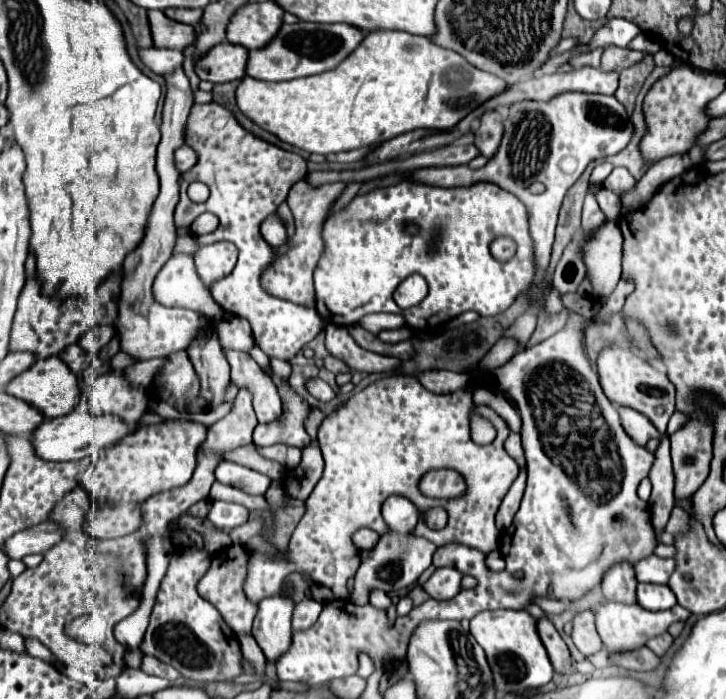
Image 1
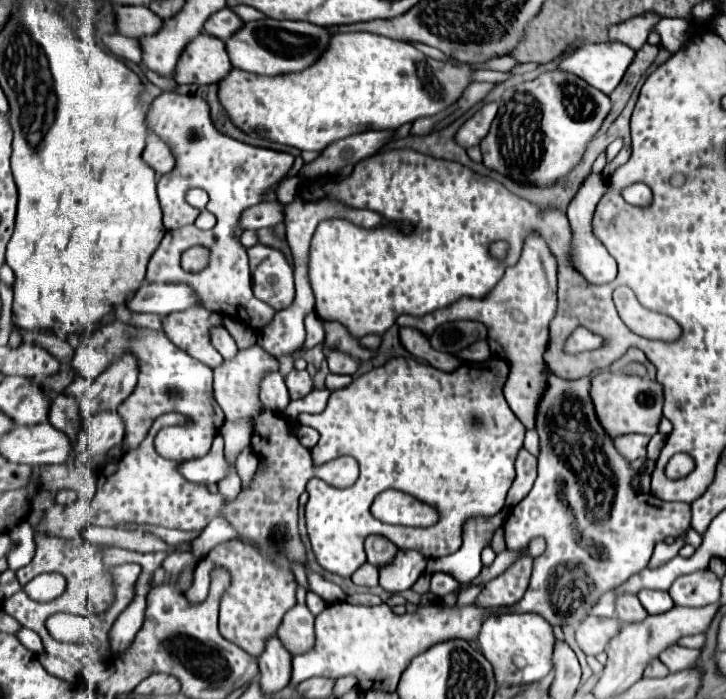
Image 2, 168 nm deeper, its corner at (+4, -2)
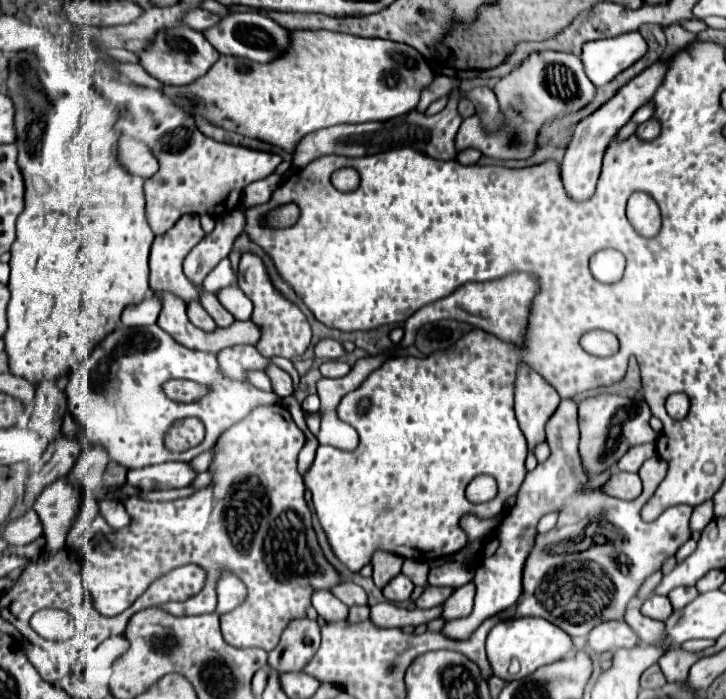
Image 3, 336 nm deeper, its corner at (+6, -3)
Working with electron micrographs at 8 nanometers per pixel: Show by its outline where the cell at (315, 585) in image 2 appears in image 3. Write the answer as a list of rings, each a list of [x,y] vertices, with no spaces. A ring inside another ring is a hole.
[[[340,582],[340,584],[336,584],[334,588],[330,588],[330,592],[332,592],[336,598],[340,598],[346,606],[368,604],[366,592],[364,592],[360,586],[356,586],[354,582]]]

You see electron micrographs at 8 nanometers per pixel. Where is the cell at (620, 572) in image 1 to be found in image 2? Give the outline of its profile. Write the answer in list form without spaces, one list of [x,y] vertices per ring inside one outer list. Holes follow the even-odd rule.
[[[622,595],[616,601],[616,617],[622,623],[634,623],[646,619],[646,609],[640,605],[636,595]]]

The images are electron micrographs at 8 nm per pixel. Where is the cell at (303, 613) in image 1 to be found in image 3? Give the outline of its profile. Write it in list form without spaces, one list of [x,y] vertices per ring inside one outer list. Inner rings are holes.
[[[294,618],[282,632],[278,646],[268,654],[270,668],[278,672],[300,672],[320,646],[320,628],[316,620]]]

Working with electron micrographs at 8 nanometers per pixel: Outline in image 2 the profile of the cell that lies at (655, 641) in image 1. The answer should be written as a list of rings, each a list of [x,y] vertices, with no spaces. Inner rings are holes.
[[[672,645],[660,653],[660,661],[670,669],[670,673],[678,673],[688,667],[694,667],[698,657],[700,657],[700,649],[686,649],[680,645]]]

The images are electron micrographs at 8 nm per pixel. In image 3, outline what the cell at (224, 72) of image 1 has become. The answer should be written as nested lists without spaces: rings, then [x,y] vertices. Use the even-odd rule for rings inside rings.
[[[184,24],[184,28],[172,28],[172,32],[164,32],[164,36],[160,36],[160,40],[156,40],[156,44],[152,44],[152,48],[144,52],[144,56],[140,56],[140,64],[150,76],[160,80],[162,84],[186,86],[198,80],[200,76],[204,76],[218,62],[218,58],[220,54],[204,38],[204,34]]]

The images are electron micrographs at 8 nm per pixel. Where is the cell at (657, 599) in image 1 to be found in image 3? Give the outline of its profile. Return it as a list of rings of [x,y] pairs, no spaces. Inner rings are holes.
[[[650,596],[644,600],[640,610],[656,620],[666,620],[672,614],[672,604],[666,596]]]

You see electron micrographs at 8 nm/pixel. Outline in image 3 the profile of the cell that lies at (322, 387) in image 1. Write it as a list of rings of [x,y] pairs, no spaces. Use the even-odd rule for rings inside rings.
[[[270,366],[270,368],[266,370],[266,374],[270,376],[272,388],[274,388],[274,392],[276,392],[280,398],[286,398],[286,396],[292,396],[292,394],[294,394],[294,382],[292,382],[292,378],[290,378],[284,370],[280,370],[278,366]]]

